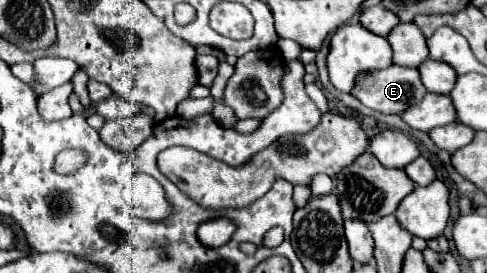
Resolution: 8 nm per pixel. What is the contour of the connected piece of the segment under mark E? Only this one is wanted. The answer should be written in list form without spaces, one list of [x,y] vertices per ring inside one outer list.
[[[390,65],[384,71],[366,73],[358,79],[352,95],[380,113],[404,113],[426,95],[418,69]]]

